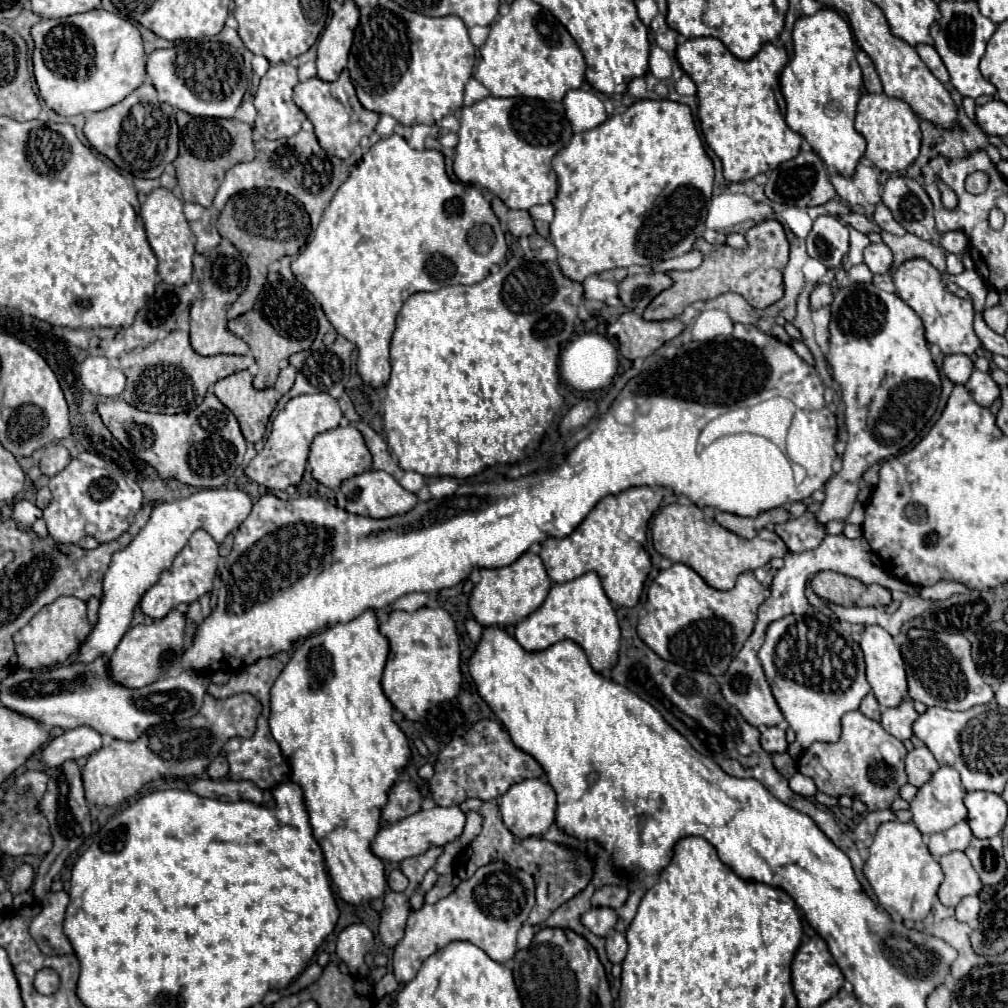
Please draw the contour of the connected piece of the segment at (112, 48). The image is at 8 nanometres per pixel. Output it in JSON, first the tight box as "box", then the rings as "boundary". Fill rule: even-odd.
{"box":[31,9,145,117],"boundary":[[[93,9],[65,19],[41,19],[31,27],[33,49],[33,75],[39,95],[61,117],[73,117],[89,111],[103,111],[119,101],[123,101],[131,91],[145,83],[145,61],[143,41],[139,29],[121,15],[109,13],[105,9]]]}

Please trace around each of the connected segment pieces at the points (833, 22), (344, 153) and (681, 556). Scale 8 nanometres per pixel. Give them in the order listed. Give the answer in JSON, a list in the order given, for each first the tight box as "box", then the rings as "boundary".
[{"box":[781,9,865,173],"boundary":[[[819,9],[815,15],[803,15],[795,21],[793,27],[793,59],[781,73],[781,93],[787,103],[785,121],[787,125],[797,131],[813,151],[825,161],[827,167],[835,167],[837,173],[853,173],[853,165],[865,153],[865,139],[853,127],[855,107],[863,91],[861,69],[855,59],[855,41],[847,21],[835,9]]]},{"box":[293,69,379,159],"boundary":[[[347,69],[333,83],[325,83],[317,77],[299,83],[297,89],[295,89],[293,101],[307,115],[307,119],[313,123],[321,149],[339,157],[339,159],[347,159],[353,153],[353,149],[359,145],[361,137],[369,137],[373,133],[377,121],[379,121],[377,113],[367,111],[357,101],[357,95],[355,95],[355,89],[349,81]]]},{"box":[651,505,787,591],"boundary":[[[667,505],[663,507],[651,525],[655,551],[673,563],[685,563],[693,571],[697,571],[707,585],[713,589],[729,591],[735,587],[735,579],[757,567],[763,567],[773,557],[785,557],[787,547],[775,531],[761,529],[757,537],[743,539],[735,533],[729,533],[725,527],[717,525],[717,521],[703,517],[703,511],[697,505]]]}]

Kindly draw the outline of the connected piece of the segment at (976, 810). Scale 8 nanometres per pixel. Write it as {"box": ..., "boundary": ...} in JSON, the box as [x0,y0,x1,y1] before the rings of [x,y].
{"box":[963,793,1007,839],"boundary":[[[965,793],[963,803],[969,811],[967,823],[977,839],[999,835],[1007,821],[1007,805],[997,793]]]}

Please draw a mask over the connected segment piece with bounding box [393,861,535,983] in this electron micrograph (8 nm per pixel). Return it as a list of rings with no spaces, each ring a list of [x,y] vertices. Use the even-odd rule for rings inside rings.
[[[501,861],[479,867],[473,877],[463,881],[445,899],[439,899],[435,905],[425,905],[419,911],[411,911],[409,921],[407,921],[407,929],[405,929],[405,937],[397,943],[395,953],[393,953],[395,979],[399,983],[411,981],[417,975],[419,967],[423,965],[423,959],[427,959],[435,951],[443,949],[451,941],[469,941],[469,943],[481,947],[493,961],[497,961],[497,963],[509,961],[517,953],[517,933],[519,933],[521,925],[525,923],[525,919],[529,917],[529,911],[533,909],[533,905],[535,905],[535,885],[533,885],[533,879],[529,873],[525,873],[521,869],[513,869],[511,865],[501,863]]]

